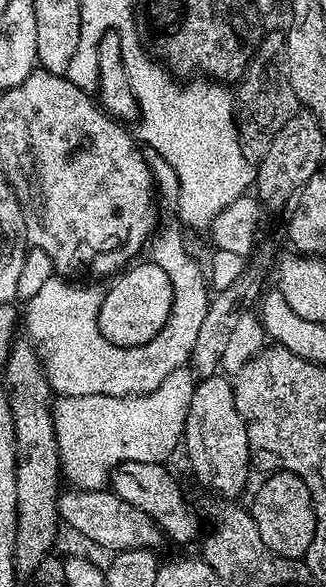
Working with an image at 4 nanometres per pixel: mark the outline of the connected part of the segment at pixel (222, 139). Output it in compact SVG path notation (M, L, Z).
M216 80L200 81L204 82L186 82L188 94L176 94L176 90L172 90L172 94L156 94L156 98L172 102L176 110L164 110L168 122L156 122L156 126L148 126L148 130L136 126L134 130L135 137L172 169L180 189L176 194L180 218L196 230L211 227L226 207L249 193L254 182L254 166L244 155L246 146L237 130L233 91Z

